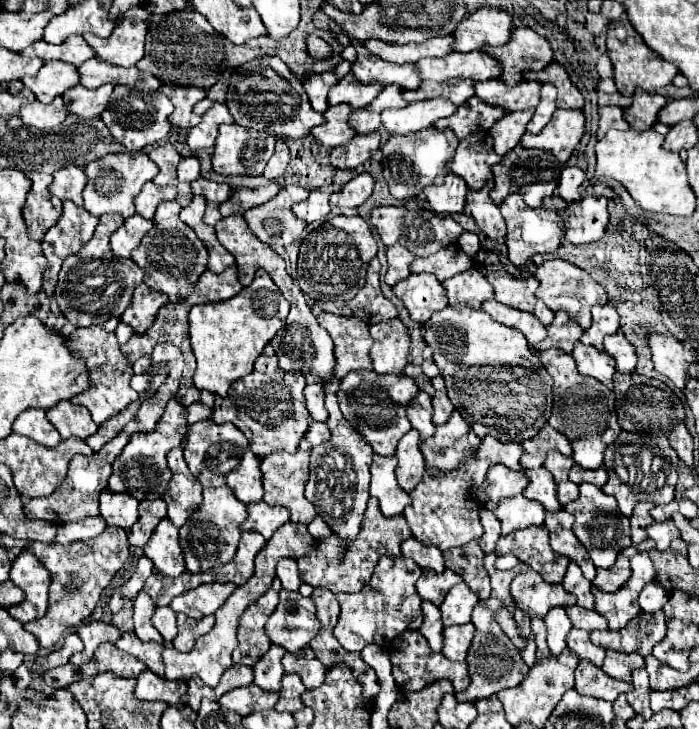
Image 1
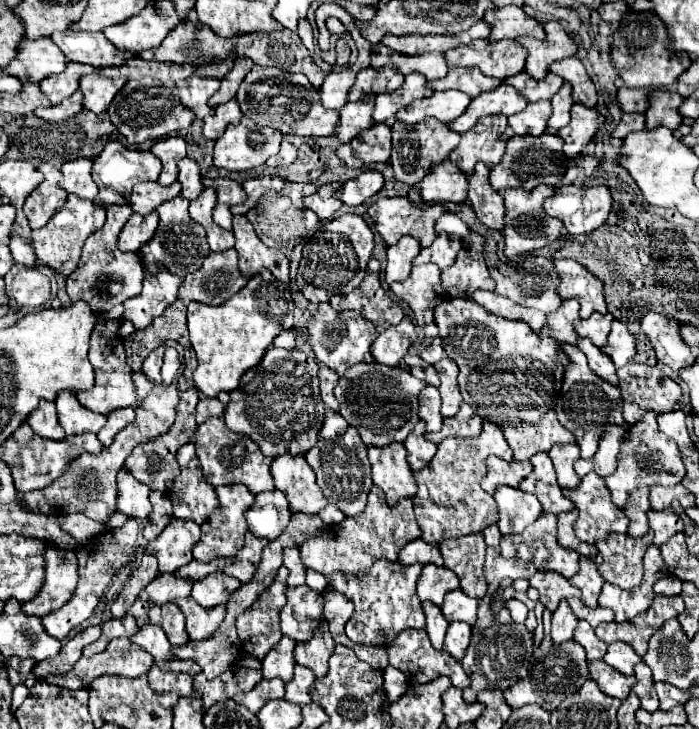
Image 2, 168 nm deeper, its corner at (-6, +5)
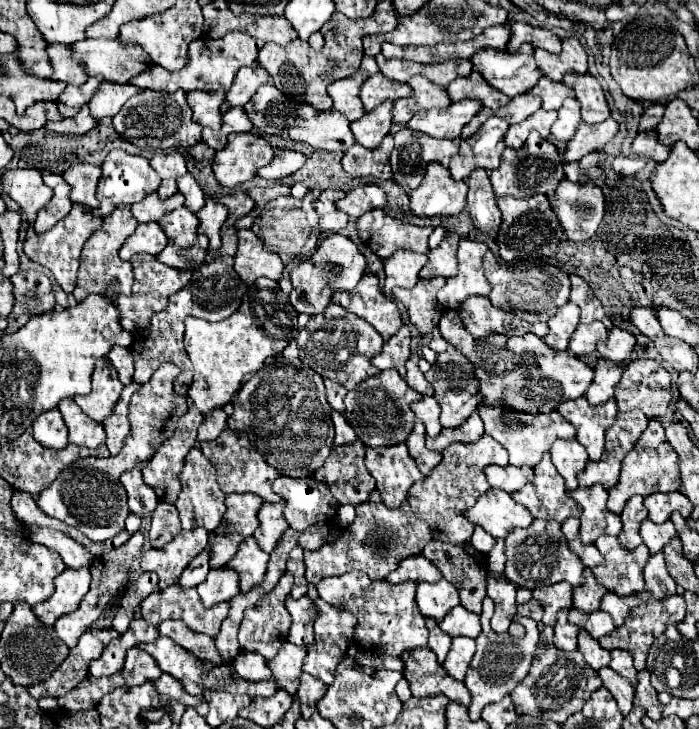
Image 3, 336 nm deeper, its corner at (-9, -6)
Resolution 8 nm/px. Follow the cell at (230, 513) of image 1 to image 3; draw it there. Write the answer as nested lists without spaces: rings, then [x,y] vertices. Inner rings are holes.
[[[229,494],[227,512],[215,532],[209,532],[209,566],[223,568],[237,552],[239,544],[253,536],[259,526],[257,512],[263,500],[255,494]]]

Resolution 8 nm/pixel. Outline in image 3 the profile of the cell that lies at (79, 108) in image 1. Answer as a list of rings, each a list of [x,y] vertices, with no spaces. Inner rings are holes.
[[[101,82],[97,92],[93,94],[91,102],[89,102],[89,108],[91,108],[91,114],[93,118],[101,120],[105,116],[113,118],[121,106],[139,92],[141,88],[135,88],[133,84],[111,84],[111,82]]]

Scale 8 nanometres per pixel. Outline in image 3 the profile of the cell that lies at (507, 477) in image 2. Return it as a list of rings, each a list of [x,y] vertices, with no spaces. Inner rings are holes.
[[[487,466],[485,468],[485,476],[489,480],[489,484],[493,488],[501,488],[509,494],[521,490],[527,482],[533,480],[533,468],[527,468],[527,466]]]

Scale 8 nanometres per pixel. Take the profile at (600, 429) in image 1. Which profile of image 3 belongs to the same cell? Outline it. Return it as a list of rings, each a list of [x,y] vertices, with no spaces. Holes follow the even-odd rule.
[[[581,396],[577,400],[567,400],[557,408],[557,412],[575,426],[577,442],[585,446],[589,460],[597,462],[603,452],[605,432],[617,420],[617,404],[613,400],[607,400],[605,404],[591,406],[585,396]]]

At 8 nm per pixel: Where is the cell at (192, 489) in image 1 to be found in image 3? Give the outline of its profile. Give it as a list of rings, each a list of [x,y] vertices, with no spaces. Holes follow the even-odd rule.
[[[197,446],[185,458],[185,466],[181,470],[181,492],[175,506],[179,510],[179,520],[183,530],[205,528],[213,532],[225,516],[225,494],[221,492],[215,480],[215,470],[211,468],[211,462],[203,456],[203,452]]]

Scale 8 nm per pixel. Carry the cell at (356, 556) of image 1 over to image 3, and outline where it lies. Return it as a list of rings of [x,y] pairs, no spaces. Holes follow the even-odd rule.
[[[373,490],[369,500],[357,508],[357,516],[353,524],[345,528],[337,540],[329,542],[317,552],[305,552],[307,580],[317,584],[325,576],[345,574],[351,570],[365,572],[373,580],[383,580],[387,578],[387,574],[391,574],[399,566],[401,560],[421,554],[429,540],[431,540],[431,534],[427,524],[417,520],[407,504],[403,504],[397,510],[391,510],[381,502],[379,492]]]

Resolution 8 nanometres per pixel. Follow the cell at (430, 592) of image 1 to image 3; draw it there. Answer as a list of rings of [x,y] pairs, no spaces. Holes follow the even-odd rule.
[[[439,580],[435,584],[419,582],[417,586],[417,606],[423,616],[431,616],[437,622],[443,620],[443,616],[459,604],[459,594],[455,592],[455,586],[447,580]]]

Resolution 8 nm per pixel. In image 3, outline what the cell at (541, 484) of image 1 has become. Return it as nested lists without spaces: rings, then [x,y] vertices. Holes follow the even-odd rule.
[[[549,454],[535,466],[533,482],[511,496],[515,502],[527,506],[535,518],[563,522],[569,516],[579,516],[579,506],[567,496],[565,482],[555,470]]]

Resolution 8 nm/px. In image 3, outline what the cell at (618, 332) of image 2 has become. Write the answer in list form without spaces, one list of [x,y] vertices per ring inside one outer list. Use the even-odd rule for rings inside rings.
[[[611,328],[607,342],[599,344],[597,350],[601,352],[601,356],[603,356],[605,360],[611,360],[611,362],[615,362],[619,368],[623,368],[623,364],[633,358],[635,336],[629,334],[629,332],[625,332],[625,330],[621,330],[621,328]]]

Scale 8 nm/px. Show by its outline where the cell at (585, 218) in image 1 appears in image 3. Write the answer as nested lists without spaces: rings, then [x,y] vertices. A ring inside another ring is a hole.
[[[563,180],[551,198],[565,234],[573,242],[585,242],[595,236],[606,212],[606,198],[595,184],[573,184]]]

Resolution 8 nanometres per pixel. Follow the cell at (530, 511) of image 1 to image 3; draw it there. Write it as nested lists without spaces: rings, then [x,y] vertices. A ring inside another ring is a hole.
[[[491,488],[487,496],[477,500],[467,516],[495,538],[505,538],[511,530],[527,528],[533,522],[531,512],[517,504],[511,494],[499,488]]]

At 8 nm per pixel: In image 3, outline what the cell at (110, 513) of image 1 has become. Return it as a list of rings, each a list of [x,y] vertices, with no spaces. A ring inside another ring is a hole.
[[[135,466],[131,470],[127,470],[121,476],[121,484],[127,490],[127,498],[129,498],[129,512],[139,516],[139,518],[149,518],[151,512],[157,508],[157,496],[155,490],[149,488],[143,478],[141,478],[141,466]]]

